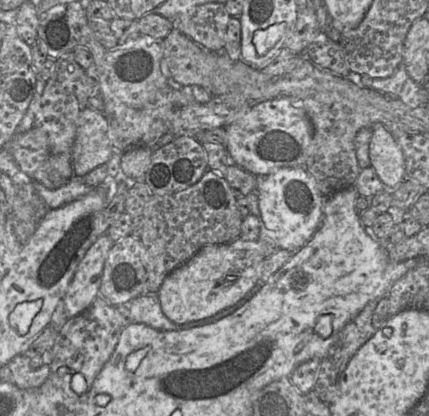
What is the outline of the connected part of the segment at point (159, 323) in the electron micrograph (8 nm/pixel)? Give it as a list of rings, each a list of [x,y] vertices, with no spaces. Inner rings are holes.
[[[259,279],[256,285],[237,303],[217,312],[215,315],[186,324],[177,324],[169,320],[162,312],[156,294],[140,295],[131,300],[128,307],[131,313],[132,323],[144,324],[159,331],[184,330],[210,324],[232,314],[235,310],[248,302],[262,286],[263,282]]]

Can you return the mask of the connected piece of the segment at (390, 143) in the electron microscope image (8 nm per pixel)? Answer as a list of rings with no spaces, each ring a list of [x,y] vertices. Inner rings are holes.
[[[376,123],[372,130],[370,166],[386,189],[392,191],[406,179],[404,155],[395,136],[382,123]]]

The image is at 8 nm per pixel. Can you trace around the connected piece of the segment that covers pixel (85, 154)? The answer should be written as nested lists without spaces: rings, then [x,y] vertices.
[[[91,108],[84,109],[78,119],[72,149],[74,176],[82,178],[95,168],[107,164],[113,154],[110,127],[105,114]]]

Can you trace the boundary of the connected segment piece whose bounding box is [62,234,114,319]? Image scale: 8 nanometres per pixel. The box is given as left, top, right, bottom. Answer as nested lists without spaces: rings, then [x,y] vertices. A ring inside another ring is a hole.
[[[103,234],[79,264],[62,301],[68,319],[83,313],[100,296],[104,265],[113,244],[113,239]]]

